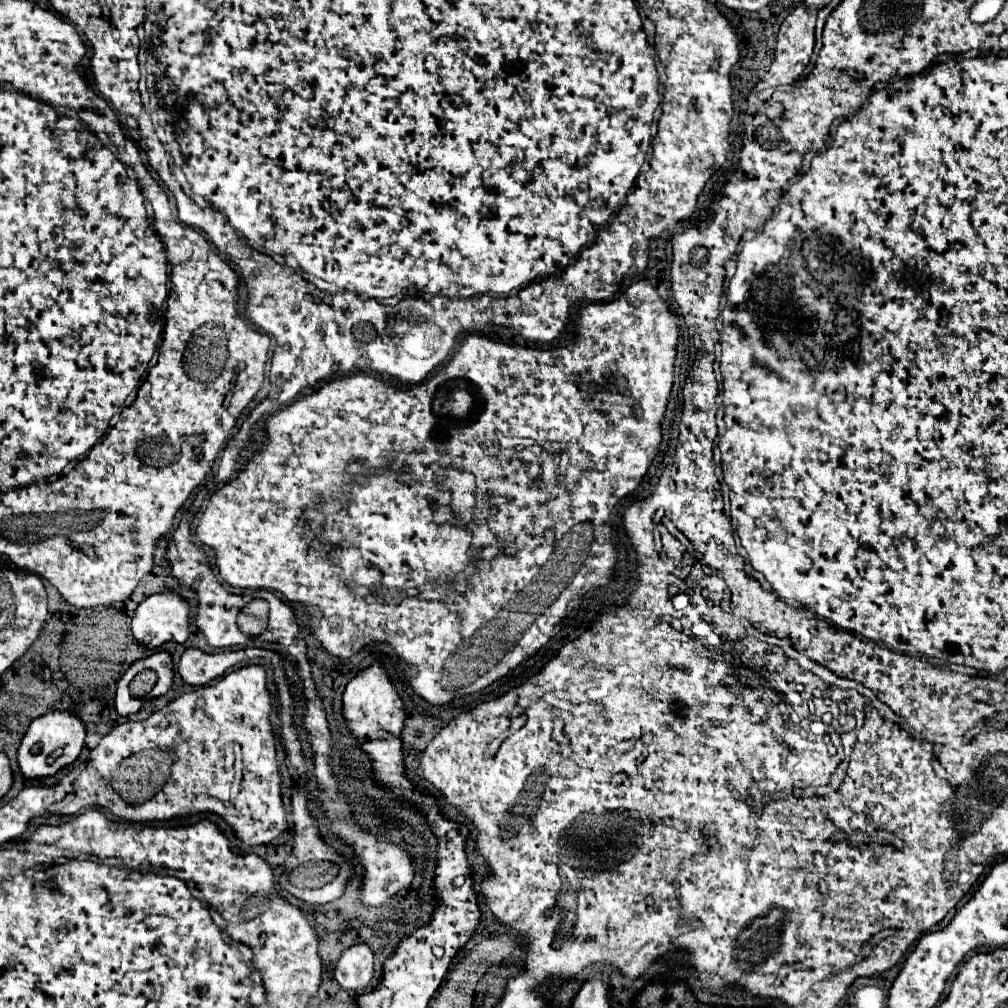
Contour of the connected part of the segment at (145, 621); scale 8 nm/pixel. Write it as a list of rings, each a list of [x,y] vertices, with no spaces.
[[[176,591],[150,595],[134,611],[132,633],[150,649],[164,641],[184,643],[190,635],[190,603]]]

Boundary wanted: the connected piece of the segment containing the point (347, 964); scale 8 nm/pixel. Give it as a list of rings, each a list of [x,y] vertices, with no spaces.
[[[358,943],[348,947],[336,969],[334,969],[334,977],[336,981],[352,993],[360,993],[364,991],[374,975],[374,955],[370,951],[370,947],[366,943]]]

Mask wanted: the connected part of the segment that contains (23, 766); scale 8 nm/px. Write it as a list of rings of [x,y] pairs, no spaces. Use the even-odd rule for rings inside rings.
[[[48,711],[42,717],[36,717],[18,749],[18,765],[26,779],[50,777],[56,775],[64,765],[70,765],[78,759],[86,739],[86,723],[74,711]]]

